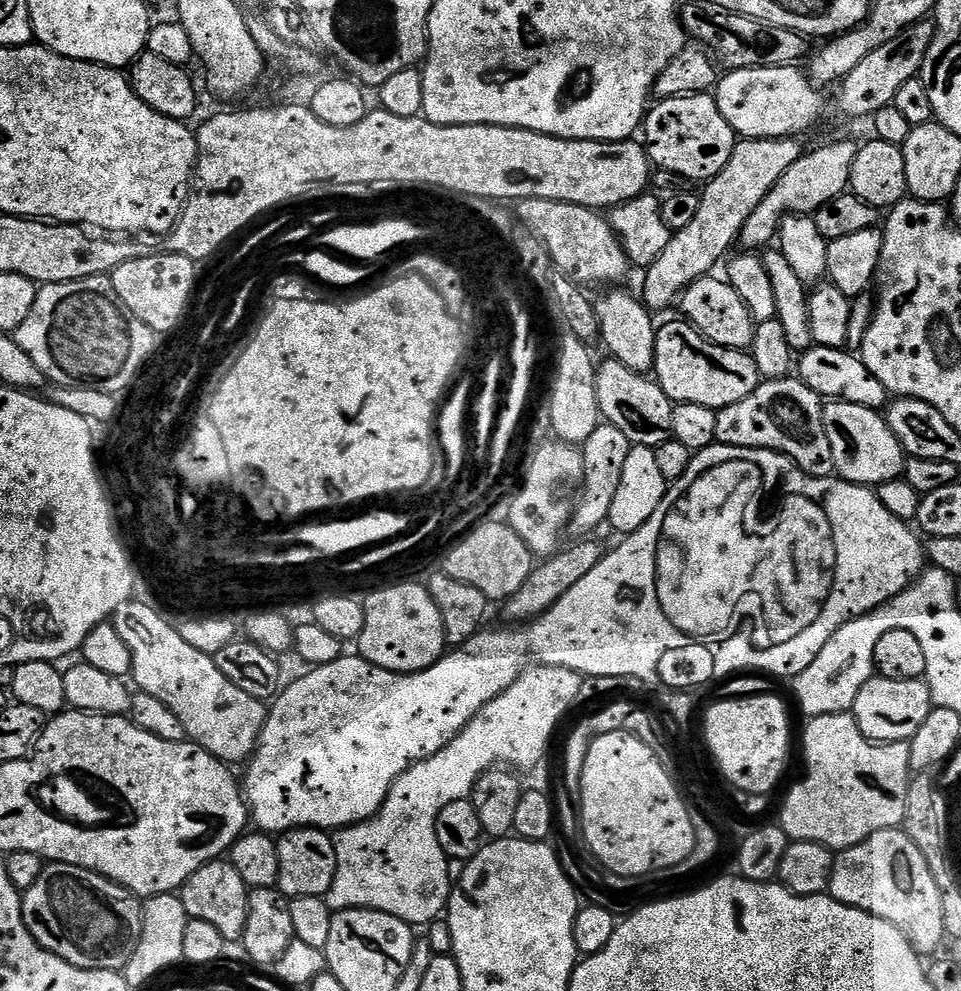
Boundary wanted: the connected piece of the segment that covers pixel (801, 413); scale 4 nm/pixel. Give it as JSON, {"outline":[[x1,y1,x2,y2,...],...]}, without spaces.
{"outline":[[799,378,764,380,749,396,716,414,716,443,735,448,765,448,789,456,804,472,831,477,834,458,824,429,824,404]]}

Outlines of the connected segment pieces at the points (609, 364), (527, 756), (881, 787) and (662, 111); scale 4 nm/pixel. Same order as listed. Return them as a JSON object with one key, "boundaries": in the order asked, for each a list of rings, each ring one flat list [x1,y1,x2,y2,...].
{"boundaries":[[[611,358,605,361,604,365,601,363,596,369,596,393,601,417,607,423,618,426,618,430,626,434,632,445,659,444,662,438,669,435,674,402,651,375,630,370,622,366,622,362]],[[545,664,525,667,517,680,498,698,494,698,451,742,438,754,419,760,403,772,390,786,382,806,361,824,341,828,334,836,336,873,330,890,323,896,333,912,347,908,369,908,386,914,394,914,402,922,413,926,427,926,447,909,448,898,454,887,454,876,448,873,448,855,438,846,436,823,438,814,450,802,469,799,472,787,484,772,491,772,497,766,507,766,512,770,536,768,548,752,548,743,560,724,560,719,572,708,572,703,580,696,582,677,578,672,565,668,551,668]],[[841,714,838,716,814,716,807,721,808,725,804,728,804,764,808,767,808,773,804,776,801,784,796,784,788,792,788,797,784,800,784,813,778,817,779,823,786,830,786,834,793,841,805,840,822,844,829,850,843,850,870,838,870,834,878,834,878,830,887,828,900,828,904,822,906,814,906,794,910,783,910,773,912,772,912,763,910,762,910,743,903,740,893,744,882,744,873,742,865,738,862,730,856,724,855,716,851,714]],[[715,95,671,96,669,100,660,100,657,105,657,108,655,105,645,115,642,125,642,143,648,153,649,161,657,169,684,175,695,182,707,182,717,176,726,166,738,137,730,122,722,118,722,110,718,110]]]}

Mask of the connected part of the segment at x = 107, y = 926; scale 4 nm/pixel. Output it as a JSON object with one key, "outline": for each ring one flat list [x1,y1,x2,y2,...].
{"outline":[[49,863,42,870,38,882,34,882,34,886,30,886,30,890,23,893,22,899,24,901,24,921,26,922,26,926,30,930,32,937,48,952,58,954,58,958,62,958,74,966,85,968,86,970,120,970,128,963,128,959,134,954,134,950,138,946,138,938,142,934,142,926,144,925,144,914,141,901,133,896,132,893,121,884,115,884,112,880,107,880,105,876,99,876,97,872,91,872,85,868,70,866,69,864]]}

